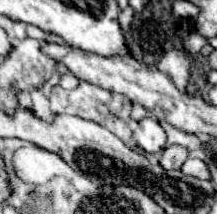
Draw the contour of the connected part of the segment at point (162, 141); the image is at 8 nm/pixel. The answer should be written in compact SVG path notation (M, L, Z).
M140 119L134 129L134 139L146 153L158 153L166 145L166 133L154 119Z

